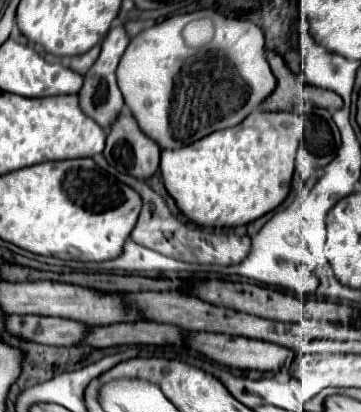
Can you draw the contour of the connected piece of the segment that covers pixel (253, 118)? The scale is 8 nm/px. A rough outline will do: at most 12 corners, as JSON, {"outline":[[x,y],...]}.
{"outline":[[250,113],[164,149],[178,209],[246,225],[290,193],[304,119]]}

